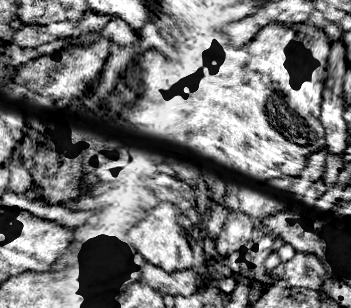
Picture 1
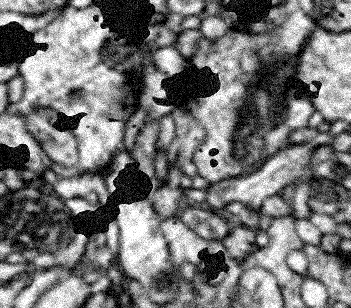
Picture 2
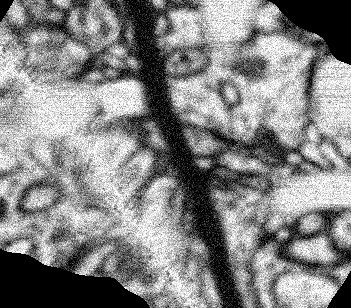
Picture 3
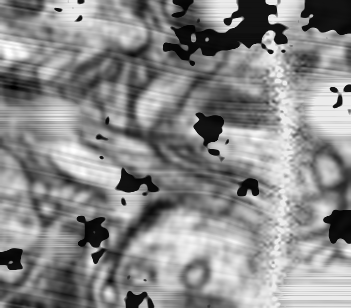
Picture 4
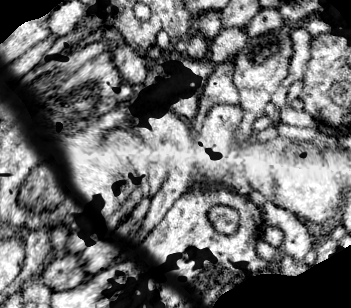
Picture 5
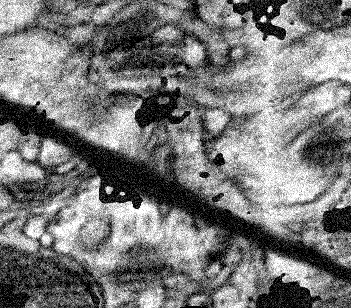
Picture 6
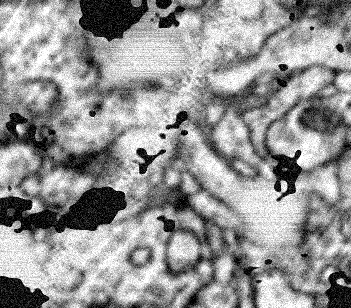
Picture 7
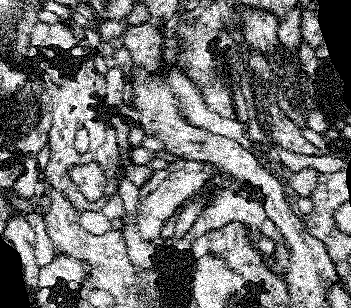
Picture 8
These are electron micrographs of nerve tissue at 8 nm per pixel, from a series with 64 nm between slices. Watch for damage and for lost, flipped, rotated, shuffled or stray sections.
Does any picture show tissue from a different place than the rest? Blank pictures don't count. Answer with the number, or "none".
1

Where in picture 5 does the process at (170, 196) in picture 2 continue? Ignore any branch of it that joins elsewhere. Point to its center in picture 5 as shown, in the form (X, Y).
(219, 89)

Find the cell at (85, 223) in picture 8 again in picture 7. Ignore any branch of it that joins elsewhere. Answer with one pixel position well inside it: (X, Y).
(223, 267)

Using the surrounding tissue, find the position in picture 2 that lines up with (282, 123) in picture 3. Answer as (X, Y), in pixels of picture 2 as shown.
(85, 35)

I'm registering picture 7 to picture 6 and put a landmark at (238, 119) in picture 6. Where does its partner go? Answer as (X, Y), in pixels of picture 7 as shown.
(231, 115)

